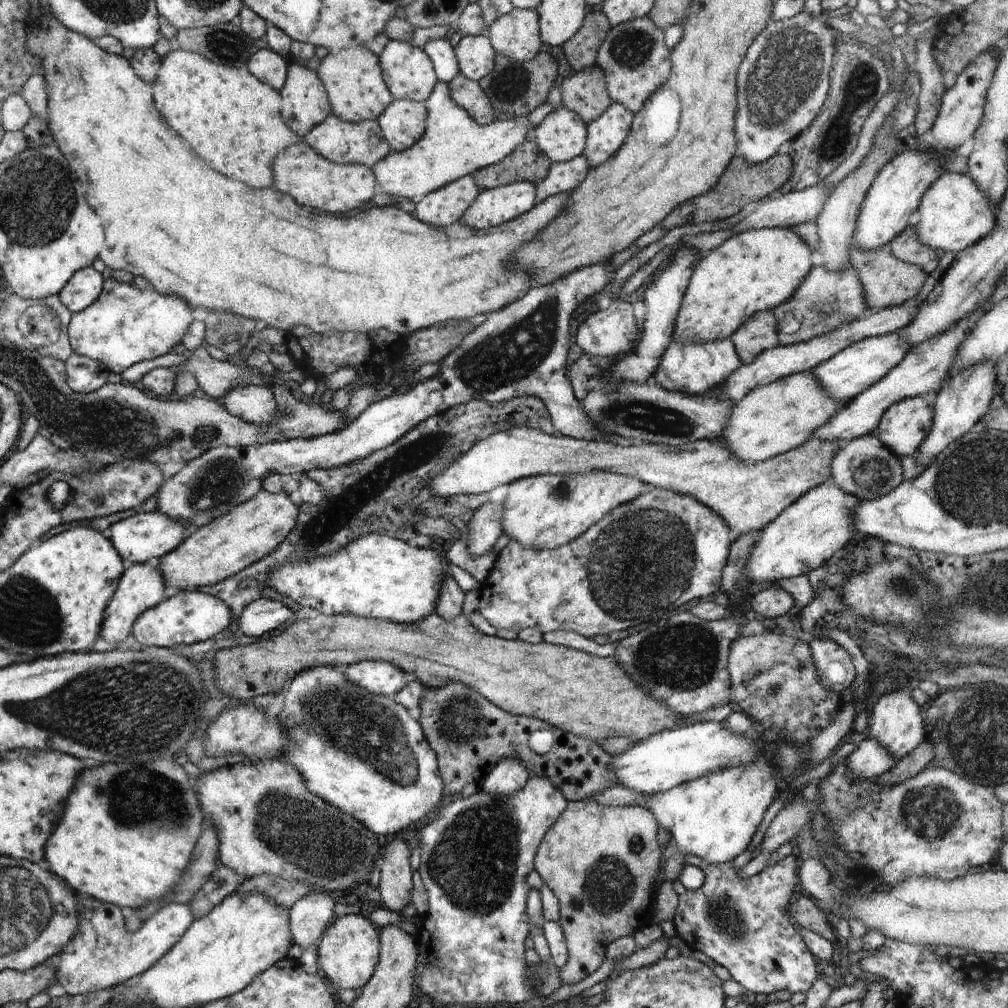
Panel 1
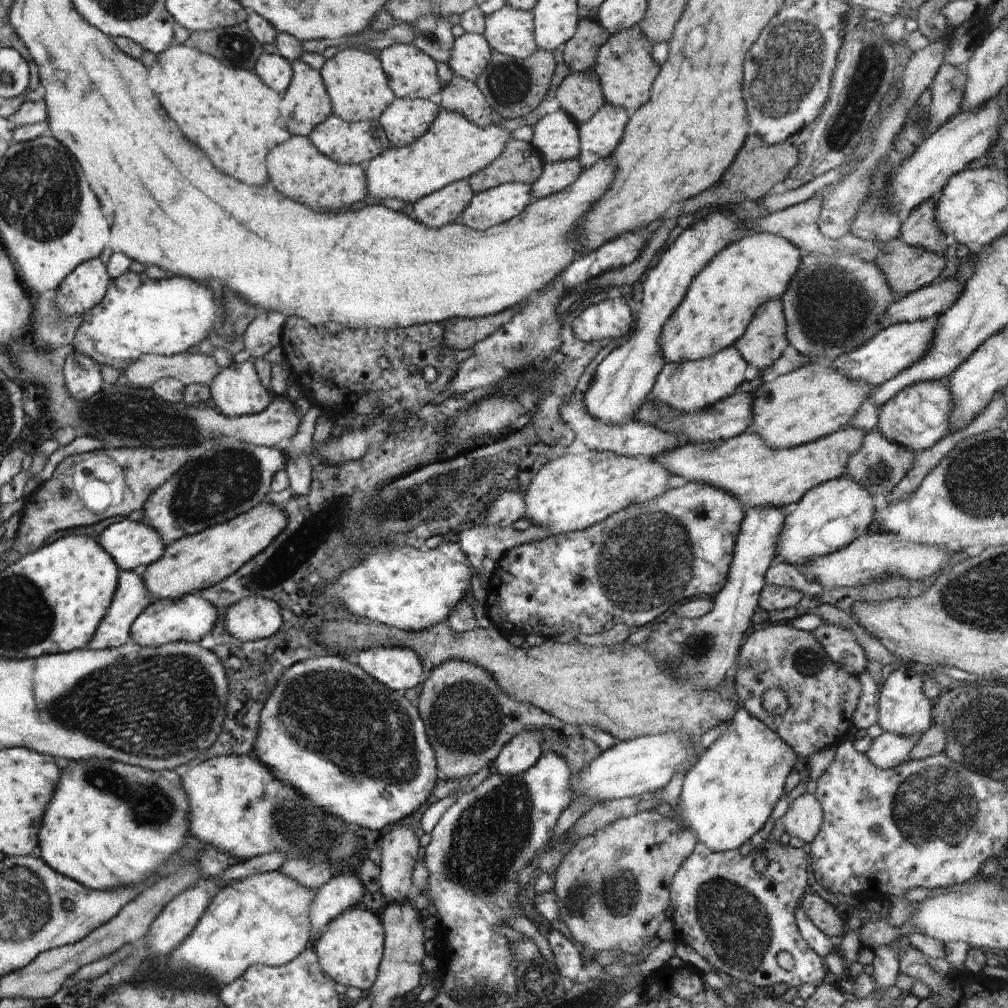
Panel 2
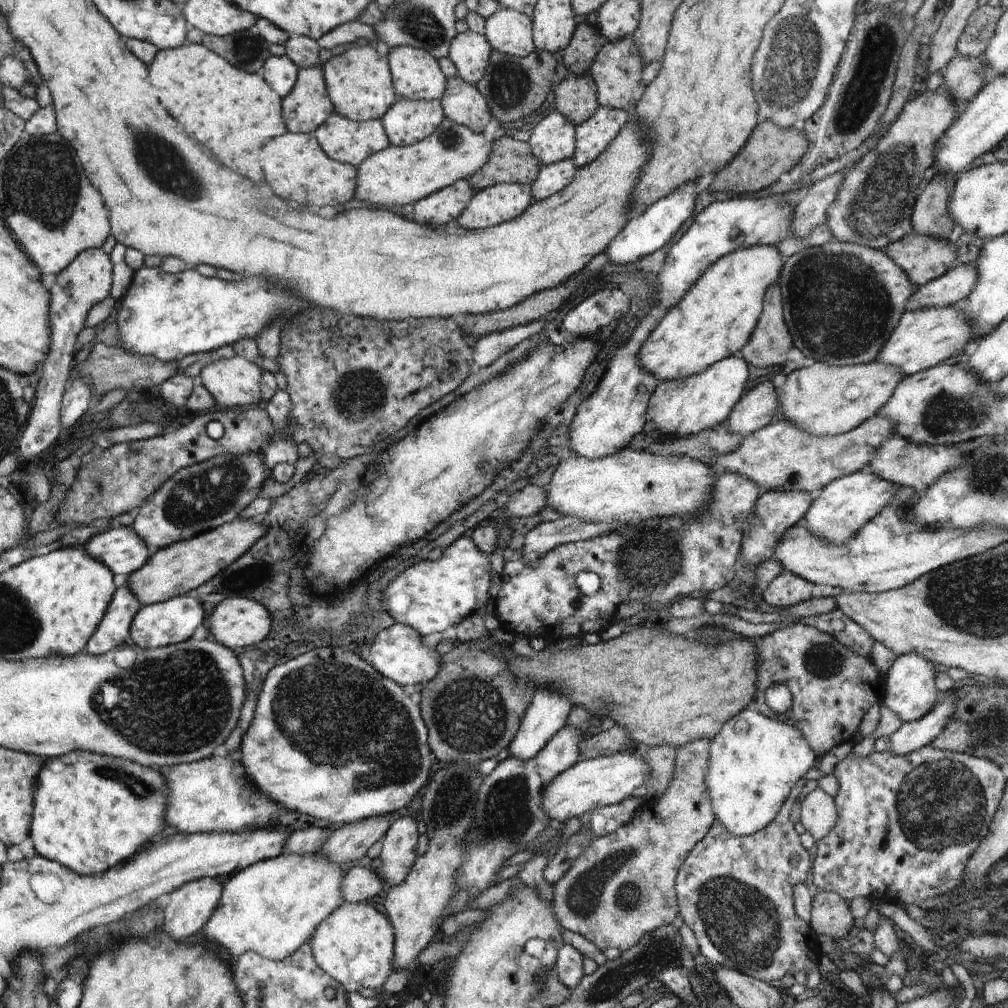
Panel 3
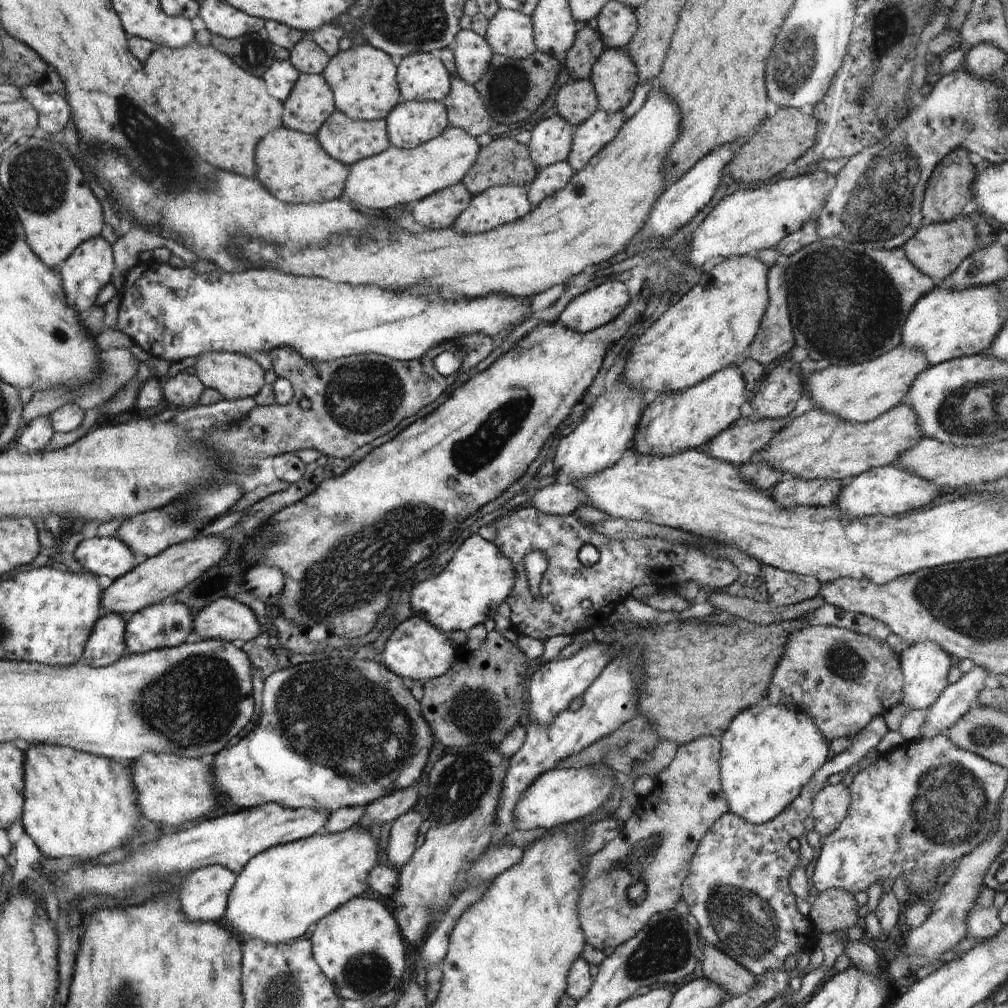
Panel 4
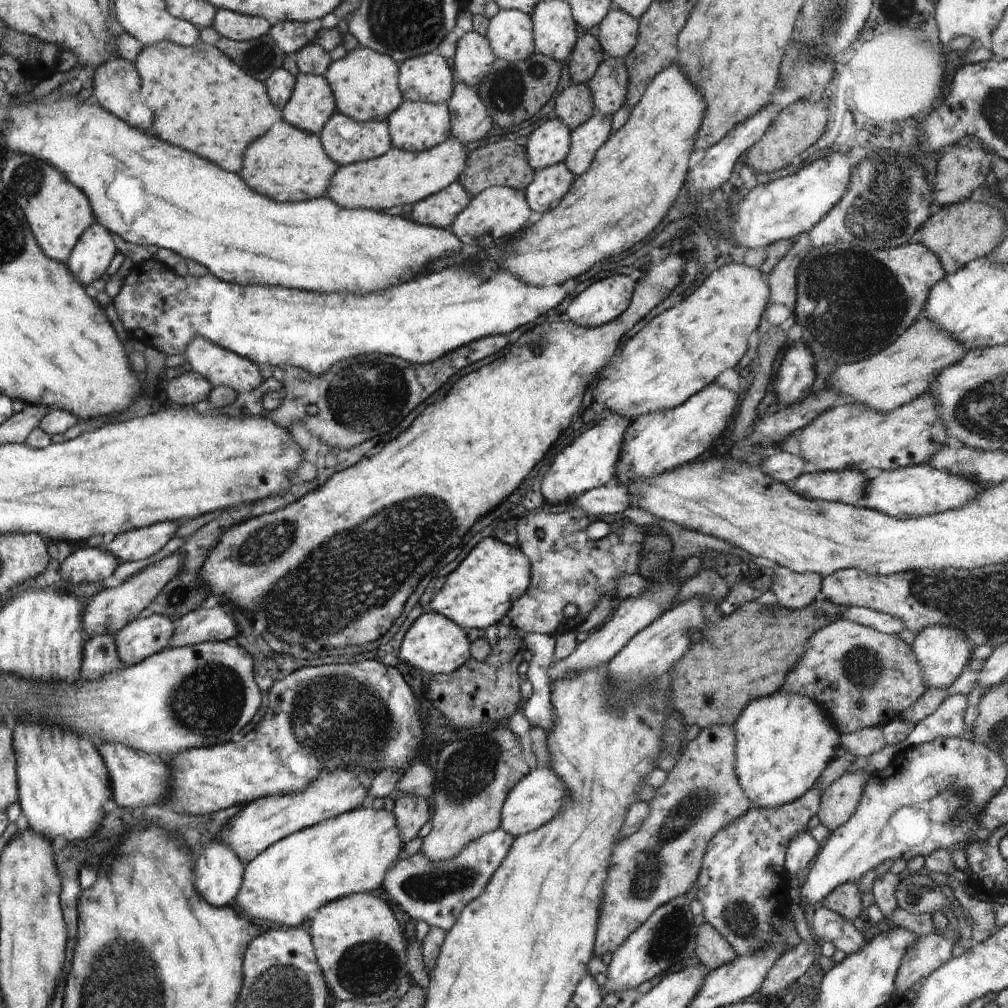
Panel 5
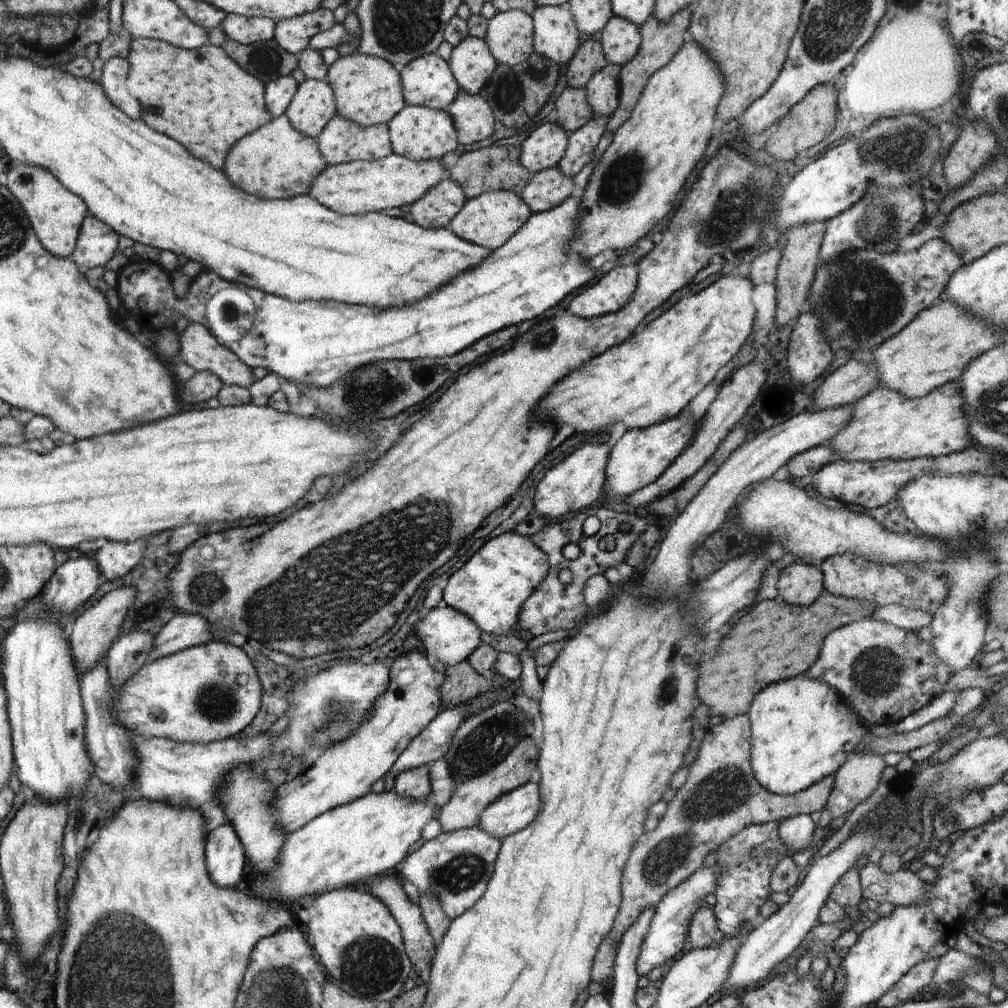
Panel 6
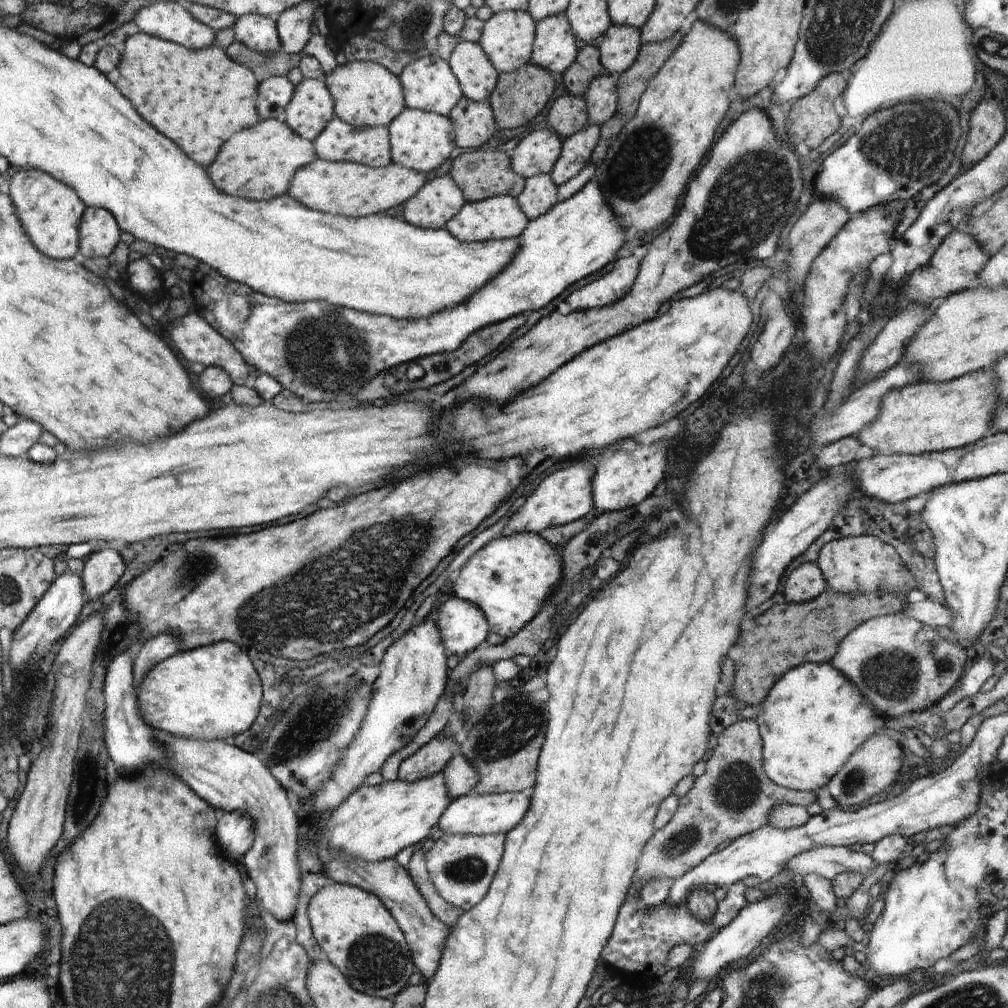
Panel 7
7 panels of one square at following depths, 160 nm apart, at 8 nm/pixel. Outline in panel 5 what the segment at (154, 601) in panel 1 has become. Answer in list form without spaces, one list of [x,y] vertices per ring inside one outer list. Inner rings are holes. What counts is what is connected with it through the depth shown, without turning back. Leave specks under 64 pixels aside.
[[[106,634],[90,637],[83,651],[81,679],[97,681],[104,675],[116,672],[121,664],[114,637]]]

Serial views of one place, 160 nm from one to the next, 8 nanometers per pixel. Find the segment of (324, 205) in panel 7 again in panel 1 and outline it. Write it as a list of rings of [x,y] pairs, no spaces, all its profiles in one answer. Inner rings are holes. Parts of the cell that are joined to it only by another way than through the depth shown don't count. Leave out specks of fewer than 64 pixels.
[[[437,81],[425,103],[428,118],[422,138],[402,152],[391,151],[371,168],[379,191],[404,196],[417,203],[448,183],[499,163],[528,138],[529,123],[526,117],[498,116],[490,124],[479,125],[452,100],[445,82]]]

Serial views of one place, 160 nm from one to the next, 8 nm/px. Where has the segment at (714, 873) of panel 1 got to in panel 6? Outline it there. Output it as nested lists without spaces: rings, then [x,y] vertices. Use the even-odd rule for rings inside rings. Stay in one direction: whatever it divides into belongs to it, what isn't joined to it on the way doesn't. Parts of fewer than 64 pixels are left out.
[[[782,820],[758,825],[750,824],[732,838],[724,840],[724,843],[714,850],[717,853],[716,864],[720,868],[720,874],[714,890],[717,901],[712,906],[712,912],[715,914],[718,929],[726,938],[740,936],[744,926],[757,918],[760,906],[766,900],[770,900],[772,872],[778,862],[787,856],[786,846],[778,833],[780,822]]]

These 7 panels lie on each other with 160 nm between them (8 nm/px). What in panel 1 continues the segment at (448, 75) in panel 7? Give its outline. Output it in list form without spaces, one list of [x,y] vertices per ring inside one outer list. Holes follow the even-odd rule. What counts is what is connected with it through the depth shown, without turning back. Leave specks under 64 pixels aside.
[[[389,40],[379,55],[382,76],[394,99],[425,101],[437,83],[437,76],[424,49],[412,46],[406,41]]]

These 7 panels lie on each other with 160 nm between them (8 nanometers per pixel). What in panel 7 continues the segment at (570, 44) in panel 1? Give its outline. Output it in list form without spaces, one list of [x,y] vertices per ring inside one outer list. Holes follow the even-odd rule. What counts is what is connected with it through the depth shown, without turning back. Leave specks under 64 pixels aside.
[[[588,44],[580,45],[576,60],[564,71],[560,80],[564,83],[568,95],[583,97],[590,86],[591,80],[605,73],[600,60],[598,47]]]

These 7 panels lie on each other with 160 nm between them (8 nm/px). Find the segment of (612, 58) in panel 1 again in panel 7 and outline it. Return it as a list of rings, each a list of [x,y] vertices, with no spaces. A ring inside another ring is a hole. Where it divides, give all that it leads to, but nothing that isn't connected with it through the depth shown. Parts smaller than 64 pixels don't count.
[[[605,72],[591,80],[583,96],[587,104],[590,123],[600,126],[616,114],[618,100],[616,78],[617,76]]]

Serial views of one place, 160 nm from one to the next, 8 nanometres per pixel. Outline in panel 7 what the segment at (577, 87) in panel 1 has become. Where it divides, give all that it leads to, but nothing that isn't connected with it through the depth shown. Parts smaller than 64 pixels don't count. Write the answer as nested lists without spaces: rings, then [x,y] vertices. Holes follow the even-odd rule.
[[[574,95],[560,96],[552,104],[548,120],[561,139],[567,139],[586,128],[590,122],[585,98]]]

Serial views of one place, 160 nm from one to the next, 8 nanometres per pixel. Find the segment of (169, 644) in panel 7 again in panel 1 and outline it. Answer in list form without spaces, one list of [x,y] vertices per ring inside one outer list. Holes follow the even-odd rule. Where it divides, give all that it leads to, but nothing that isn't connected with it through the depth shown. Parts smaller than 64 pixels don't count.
[[[259,598],[244,608],[238,620],[238,628],[247,637],[258,640],[258,636],[262,636],[264,632],[276,630],[282,624],[290,624],[292,614],[280,601]]]

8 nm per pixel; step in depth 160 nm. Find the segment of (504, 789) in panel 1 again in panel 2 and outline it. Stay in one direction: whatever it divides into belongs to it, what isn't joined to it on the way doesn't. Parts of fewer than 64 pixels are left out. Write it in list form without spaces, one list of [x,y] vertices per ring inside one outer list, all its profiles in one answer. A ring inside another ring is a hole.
[[[522,731],[502,747],[492,769],[506,776],[525,773],[543,753],[543,732]]]

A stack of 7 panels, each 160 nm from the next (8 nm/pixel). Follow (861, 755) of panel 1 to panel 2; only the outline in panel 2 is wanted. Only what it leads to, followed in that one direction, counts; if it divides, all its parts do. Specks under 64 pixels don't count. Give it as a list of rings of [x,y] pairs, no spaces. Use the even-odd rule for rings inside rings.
[[[885,732],[873,740],[872,746],[865,755],[873,765],[881,769],[889,769],[909,760],[910,751],[920,737],[921,734],[906,736]]]

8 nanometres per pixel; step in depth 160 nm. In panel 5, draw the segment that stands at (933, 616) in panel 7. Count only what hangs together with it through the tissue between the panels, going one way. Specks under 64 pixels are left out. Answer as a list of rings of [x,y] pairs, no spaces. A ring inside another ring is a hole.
[[[859,606],[846,607],[846,610],[840,614],[840,619],[855,622],[866,628],[873,628],[884,634],[898,635],[904,629],[904,623],[896,616]]]

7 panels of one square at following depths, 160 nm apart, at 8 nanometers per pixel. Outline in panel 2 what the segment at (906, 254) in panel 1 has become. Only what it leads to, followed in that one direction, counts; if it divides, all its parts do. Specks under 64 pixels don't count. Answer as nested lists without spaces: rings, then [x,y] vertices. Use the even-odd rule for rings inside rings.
[[[935,199],[924,201],[911,210],[909,215],[903,216],[899,239],[903,243],[945,255],[953,239],[938,228],[935,206]]]

